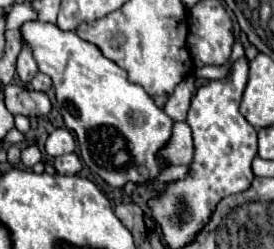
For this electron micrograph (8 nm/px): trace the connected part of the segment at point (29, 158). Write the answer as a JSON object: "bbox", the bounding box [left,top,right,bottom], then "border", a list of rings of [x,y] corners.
{"bbox":[21,145,41,167],"border":[[[27,145],[23,151],[21,151],[21,163],[25,167],[33,167],[35,163],[41,161],[41,153],[37,149],[37,145]]]}

